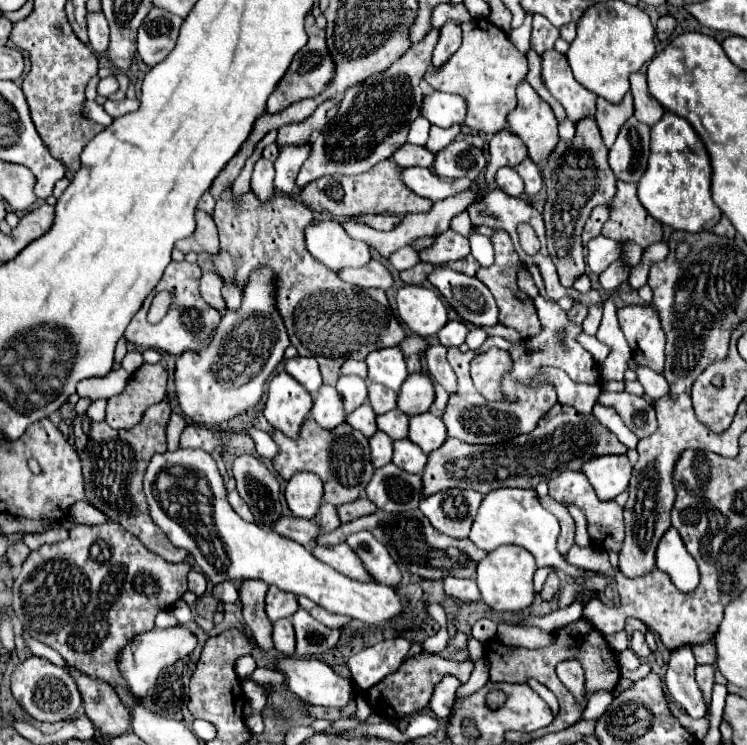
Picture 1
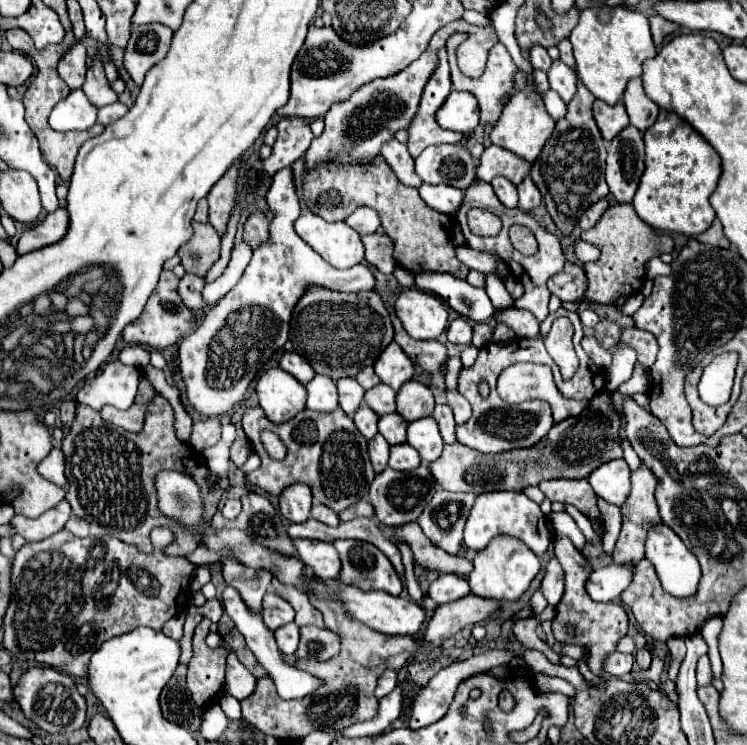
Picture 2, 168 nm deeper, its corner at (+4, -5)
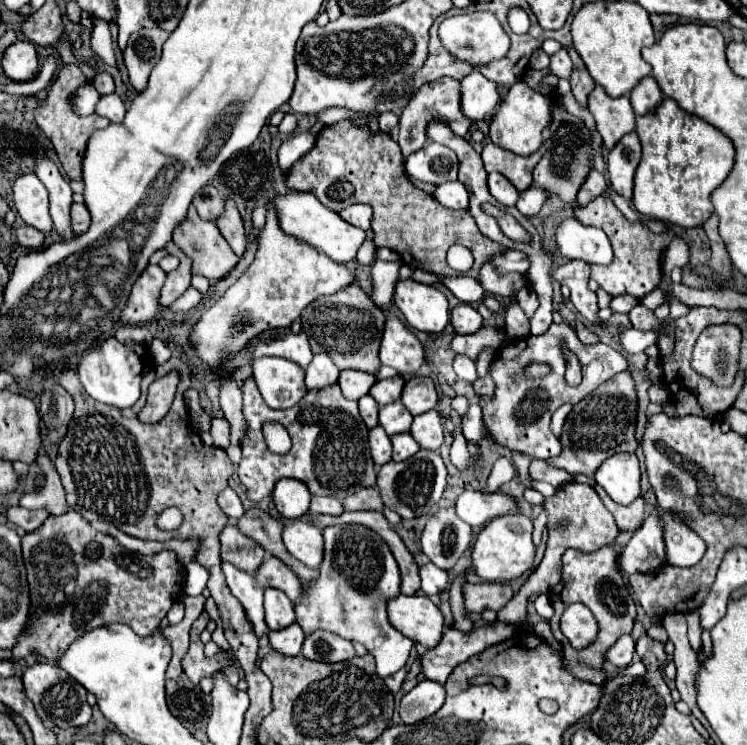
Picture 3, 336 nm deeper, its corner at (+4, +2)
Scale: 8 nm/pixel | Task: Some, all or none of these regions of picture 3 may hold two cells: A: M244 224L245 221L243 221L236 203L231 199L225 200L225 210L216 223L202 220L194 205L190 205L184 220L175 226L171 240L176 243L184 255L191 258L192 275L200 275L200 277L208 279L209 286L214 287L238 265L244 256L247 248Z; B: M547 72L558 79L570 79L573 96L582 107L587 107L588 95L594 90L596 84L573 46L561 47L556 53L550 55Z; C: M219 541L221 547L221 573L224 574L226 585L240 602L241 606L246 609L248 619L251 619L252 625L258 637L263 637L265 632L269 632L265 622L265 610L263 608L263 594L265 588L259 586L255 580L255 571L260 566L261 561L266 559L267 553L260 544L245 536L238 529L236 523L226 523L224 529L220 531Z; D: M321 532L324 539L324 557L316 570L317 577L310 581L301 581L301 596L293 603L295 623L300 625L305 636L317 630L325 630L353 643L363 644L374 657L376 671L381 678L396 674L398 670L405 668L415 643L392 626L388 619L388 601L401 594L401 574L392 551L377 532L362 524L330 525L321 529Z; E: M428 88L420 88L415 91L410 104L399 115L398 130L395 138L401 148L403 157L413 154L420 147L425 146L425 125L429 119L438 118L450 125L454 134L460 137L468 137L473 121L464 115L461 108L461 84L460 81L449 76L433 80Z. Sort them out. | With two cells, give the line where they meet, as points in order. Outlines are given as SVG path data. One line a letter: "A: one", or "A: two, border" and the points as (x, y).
A: two, border (216, 223), (217, 229), (227, 241), (229, 247), (240, 258)
B: two, border (568, 48), (569, 58), (572, 62), (570, 79)
C: two, border (222, 561), (230, 561), (237, 567), (254, 574)
D: one
E: one

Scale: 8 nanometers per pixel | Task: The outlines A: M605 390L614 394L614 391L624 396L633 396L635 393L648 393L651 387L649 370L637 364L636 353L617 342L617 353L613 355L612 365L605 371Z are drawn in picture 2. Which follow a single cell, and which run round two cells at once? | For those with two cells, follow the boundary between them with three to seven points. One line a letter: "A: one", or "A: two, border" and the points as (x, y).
A: two, border (636, 363), (627, 380), (622, 382), (615, 390)

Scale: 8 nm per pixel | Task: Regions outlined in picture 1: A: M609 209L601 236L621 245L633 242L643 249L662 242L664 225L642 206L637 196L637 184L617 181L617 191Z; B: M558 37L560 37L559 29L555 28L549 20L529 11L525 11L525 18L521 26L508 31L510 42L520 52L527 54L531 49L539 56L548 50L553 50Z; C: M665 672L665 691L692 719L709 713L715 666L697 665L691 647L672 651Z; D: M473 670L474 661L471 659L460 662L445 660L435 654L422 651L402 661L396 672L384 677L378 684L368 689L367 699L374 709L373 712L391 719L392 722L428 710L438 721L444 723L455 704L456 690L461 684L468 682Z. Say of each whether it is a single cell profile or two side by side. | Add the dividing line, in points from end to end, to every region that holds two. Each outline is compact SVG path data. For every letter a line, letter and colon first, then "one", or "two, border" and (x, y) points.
A: one
B: two, border (534, 14), (531, 21), (529, 41), (531, 48)
C: two, border (697, 665), (694, 668), (694, 678), (707, 704)
D: two, border (461, 683), (453, 675), (447, 673), (435, 685), (430, 695), (428, 709)

